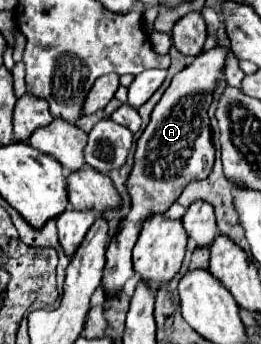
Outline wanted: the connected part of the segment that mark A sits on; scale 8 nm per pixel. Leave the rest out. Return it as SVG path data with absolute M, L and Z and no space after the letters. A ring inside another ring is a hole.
M220 45L196 55L186 69L174 75L170 87L164 91L162 99L154 107L150 123L138 139L134 167L128 177L128 193L132 197L132 209L106 249L102 285L108 293L120 291L124 283L130 277L134 277L132 247L136 245L136 235L140 235L140 227L144 219L168 211L188 183L206 179L210 175L214 167L216 149L212 145L208 107L212 103L212 95L222 77L224 67L226 67L226 49ZM164 165L168 165L168 179Z

